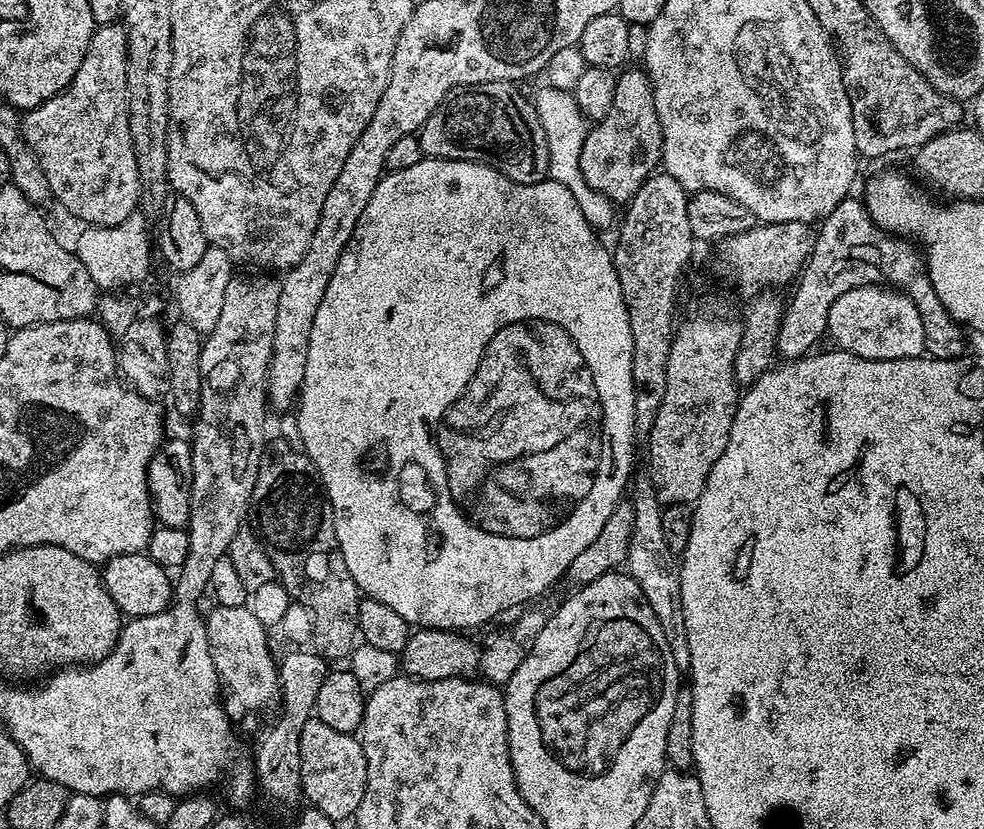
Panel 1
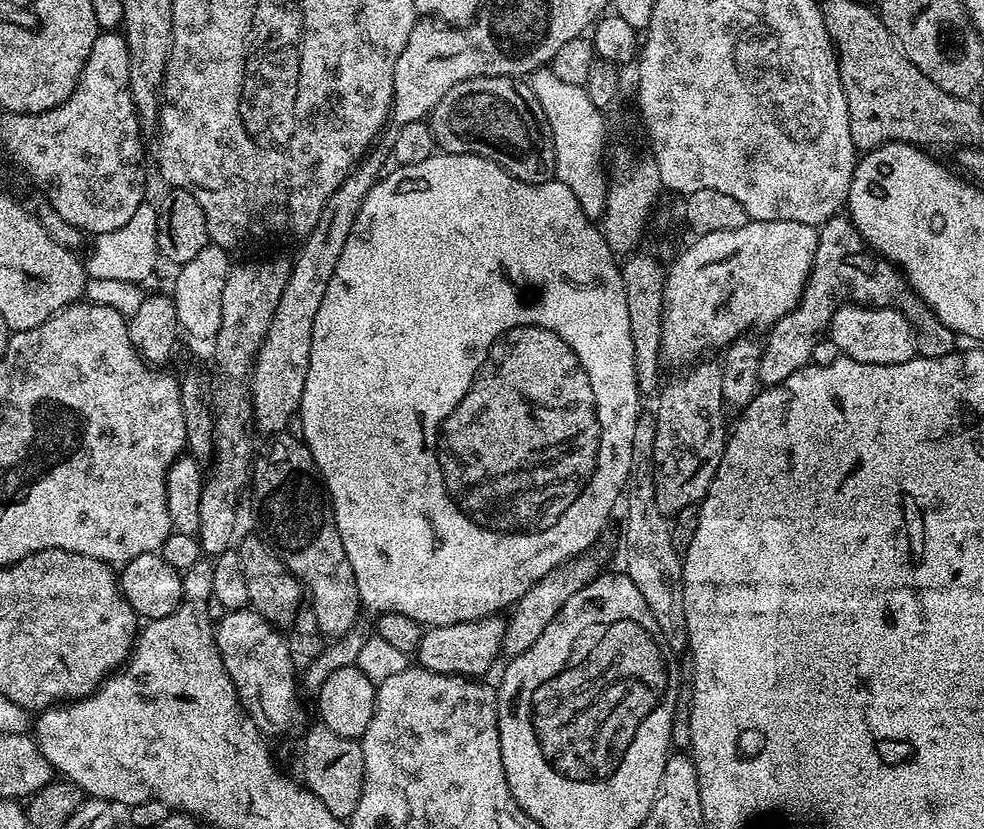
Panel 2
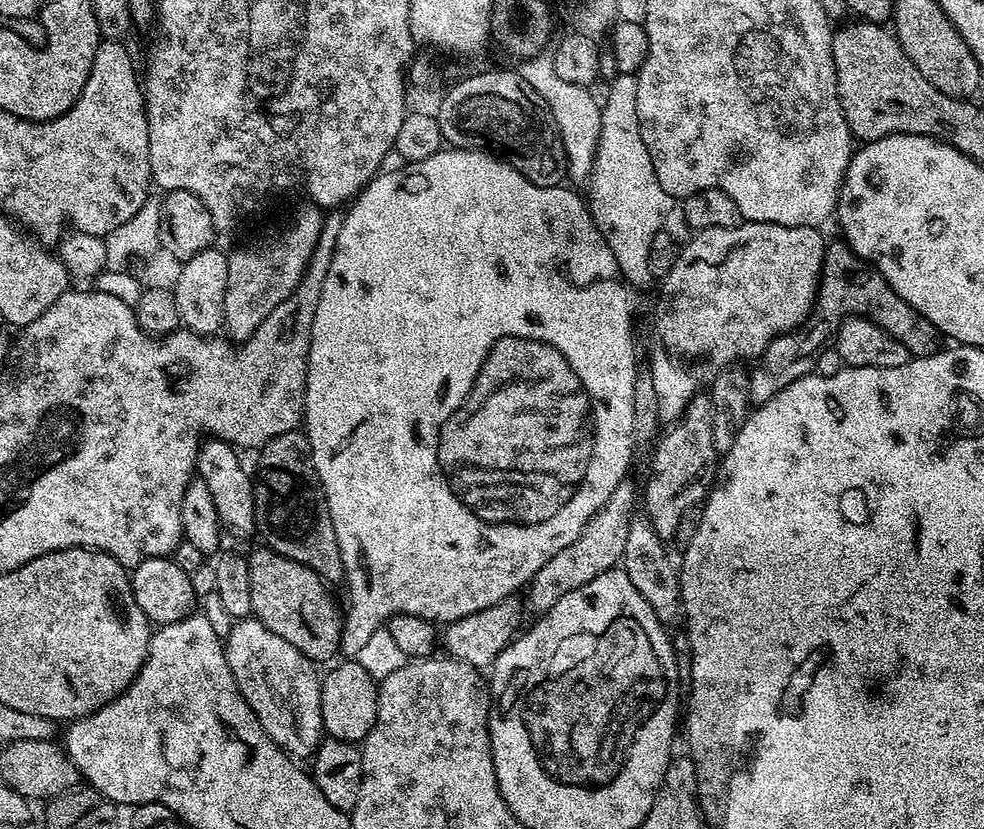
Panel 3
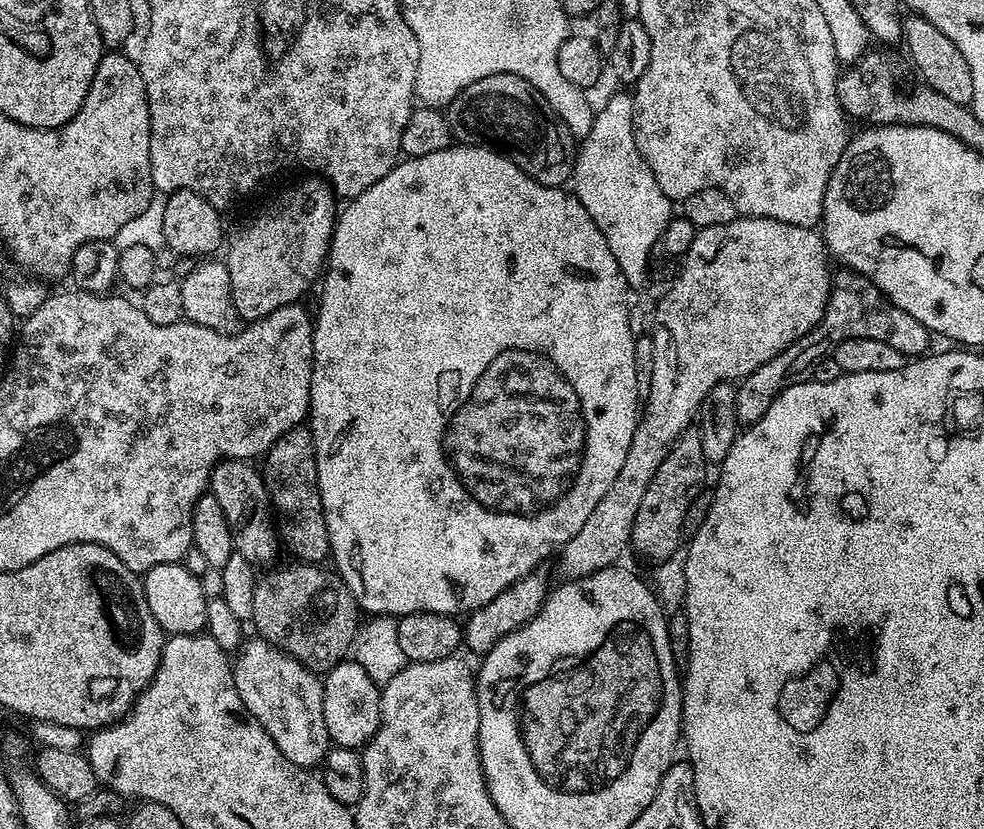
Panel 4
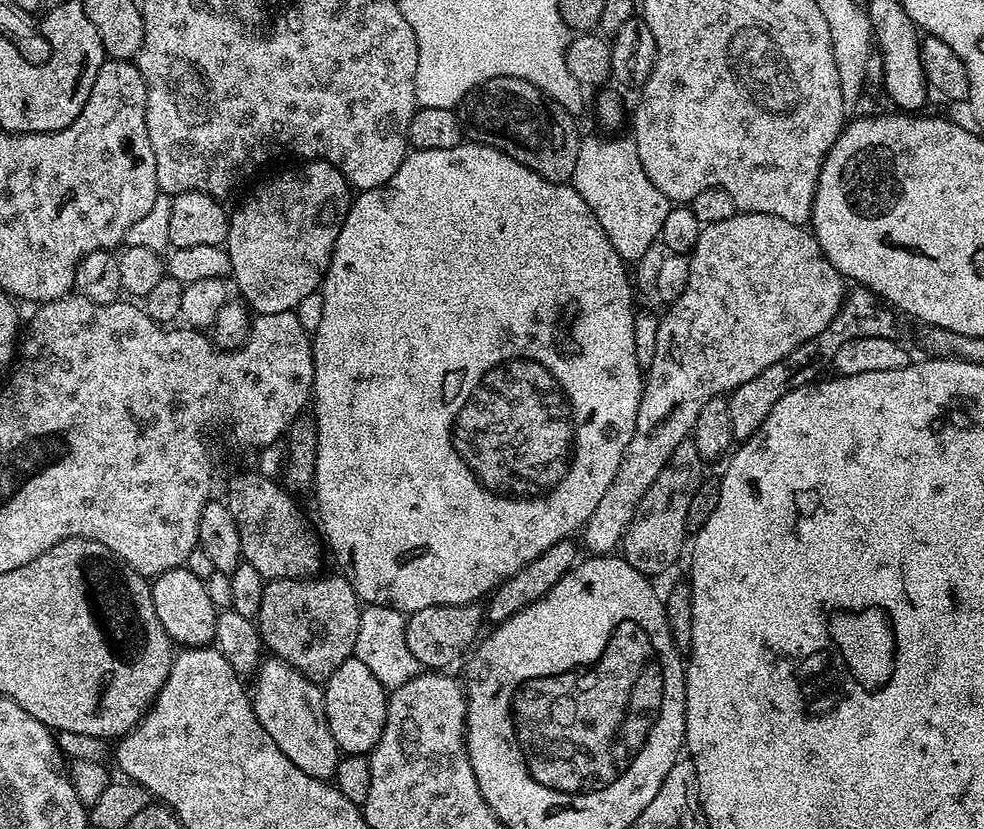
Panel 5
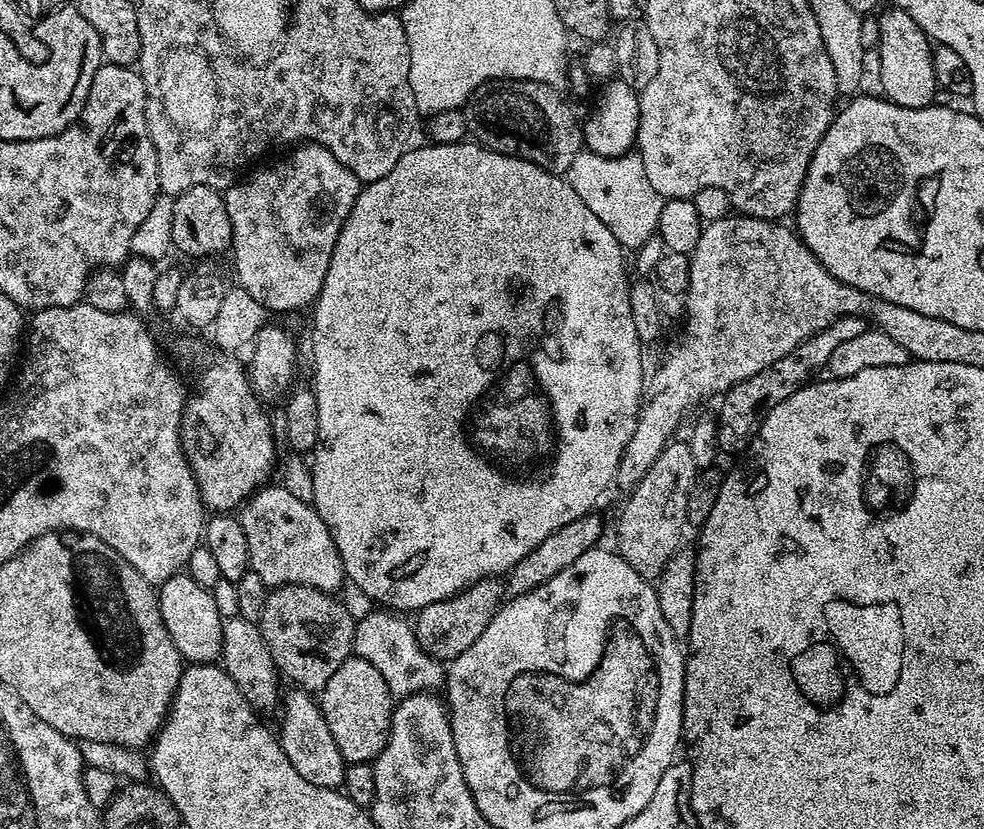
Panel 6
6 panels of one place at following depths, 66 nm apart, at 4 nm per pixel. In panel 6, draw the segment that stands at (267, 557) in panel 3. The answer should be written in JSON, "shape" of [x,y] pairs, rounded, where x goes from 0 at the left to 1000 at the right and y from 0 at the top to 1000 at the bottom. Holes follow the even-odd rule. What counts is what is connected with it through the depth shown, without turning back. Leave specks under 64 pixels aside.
{"shape":[[[292,704],[273,713],[262,749],[266,770],[286,817],[290,821],[298,820],[302,831],[314,837],[324,837],[331,823],[335,823],[339,808],[359,790],[358,776],[364,748],[348,725],[341,723],[346,721],[322,709]]]}

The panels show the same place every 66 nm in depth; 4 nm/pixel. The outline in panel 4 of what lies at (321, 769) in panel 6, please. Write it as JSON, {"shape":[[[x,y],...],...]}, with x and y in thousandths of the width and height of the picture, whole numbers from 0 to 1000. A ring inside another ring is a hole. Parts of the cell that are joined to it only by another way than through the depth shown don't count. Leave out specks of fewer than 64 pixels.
{"shape":[[[251,771],[241,790],[237,800],[239,830],[255,864],[299,923],[314,929],[326,923],[337,896],[327,860],[329,828],[324,814],[272,772]]]}

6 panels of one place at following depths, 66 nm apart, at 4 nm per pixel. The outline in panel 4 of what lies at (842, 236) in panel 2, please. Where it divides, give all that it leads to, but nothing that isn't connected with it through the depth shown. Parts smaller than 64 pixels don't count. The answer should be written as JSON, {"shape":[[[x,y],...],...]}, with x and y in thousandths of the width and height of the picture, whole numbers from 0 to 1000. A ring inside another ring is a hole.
{"shape":[[[865,326],[851,327],[848,333],[846,353],[841,357],[841,368],[837,381],[833,385],[833,394],[827,397],[826,400],[820,400],[817,407],[811,408],[805,416],[799,417],[795,422],[795,427],[783,432],[783,437],[770,441],[770,446],[766,446],[751,460],[748,469],[751,510],[756,514],[768,511],[770,504],[774,504],[774,499],[778,499],[778,495],[783,495],[787,480],[791,480],[791,475],[795,475],[795,470],[826,457],[830,452],[829,443],[840,429],[842,433],[843,427],[849,426],[850,420],[857,410],[867,410],[868,408],[888,408],[892,413],[900,413],[900,417],[909,417],[909,422],[913,422],[921,432],[934,432],[940,428],[944,423],[943,414],[949,410],[948,402],[944,400],[941,393],[937,393],[937,388],[933,388],[933,384],[928,384],[925,379],[921,379],[921,374],[909,369],[904,358],[898,357],[896,350],[892,350],[892,345],[888,340],[884,340],[884,335]]]}

